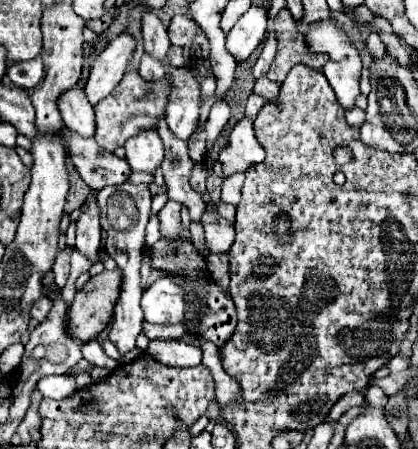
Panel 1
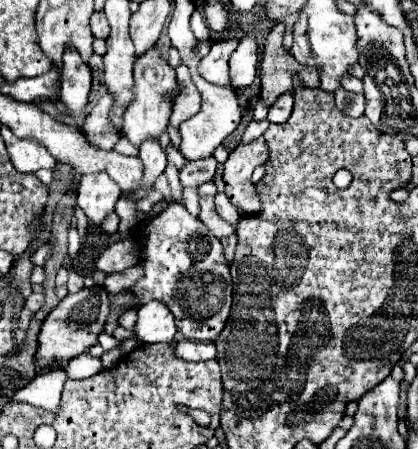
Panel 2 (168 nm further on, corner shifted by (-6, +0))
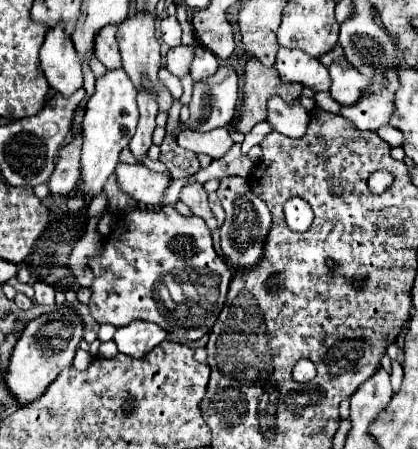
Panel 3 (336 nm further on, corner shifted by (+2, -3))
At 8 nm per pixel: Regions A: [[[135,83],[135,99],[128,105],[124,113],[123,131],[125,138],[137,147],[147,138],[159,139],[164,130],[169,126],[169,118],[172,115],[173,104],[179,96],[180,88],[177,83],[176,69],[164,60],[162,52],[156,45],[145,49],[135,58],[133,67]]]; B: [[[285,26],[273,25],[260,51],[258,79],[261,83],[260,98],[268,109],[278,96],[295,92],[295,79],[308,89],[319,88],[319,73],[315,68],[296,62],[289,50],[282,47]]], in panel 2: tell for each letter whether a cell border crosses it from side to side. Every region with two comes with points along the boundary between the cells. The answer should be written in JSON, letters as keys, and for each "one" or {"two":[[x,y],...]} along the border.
{"A":"one","B":"one"}

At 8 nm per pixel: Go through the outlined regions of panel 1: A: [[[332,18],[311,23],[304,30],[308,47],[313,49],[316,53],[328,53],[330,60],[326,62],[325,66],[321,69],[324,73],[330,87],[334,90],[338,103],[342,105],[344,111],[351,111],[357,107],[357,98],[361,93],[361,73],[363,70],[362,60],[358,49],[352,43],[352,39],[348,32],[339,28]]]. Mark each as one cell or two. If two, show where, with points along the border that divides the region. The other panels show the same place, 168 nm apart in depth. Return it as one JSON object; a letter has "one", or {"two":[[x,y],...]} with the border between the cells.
{"A":"one"}

